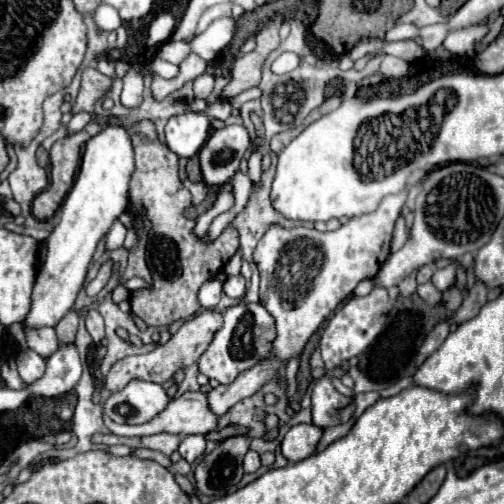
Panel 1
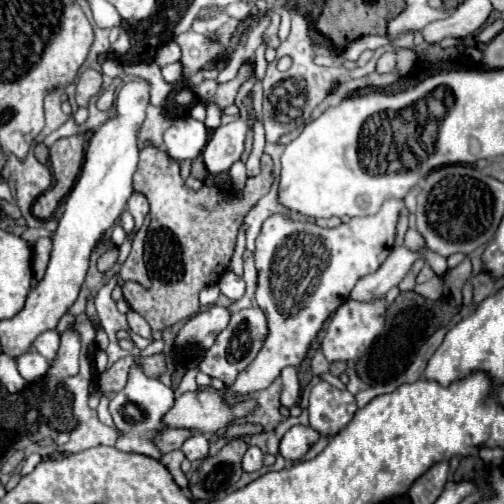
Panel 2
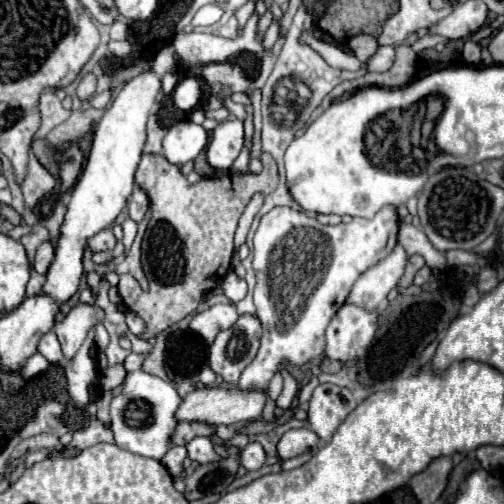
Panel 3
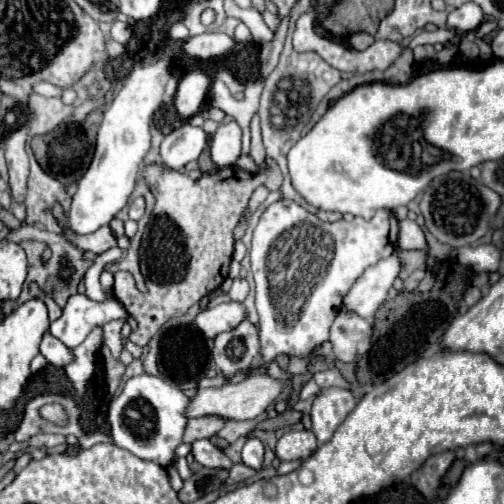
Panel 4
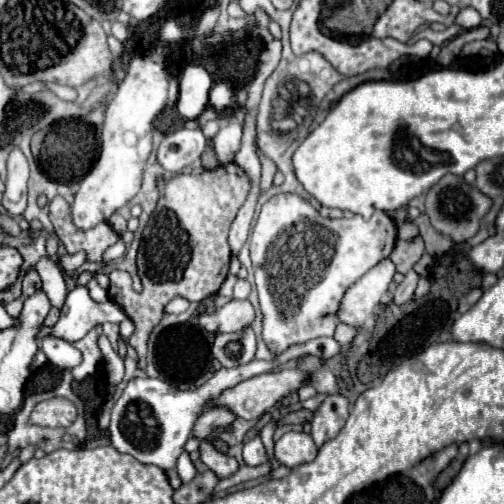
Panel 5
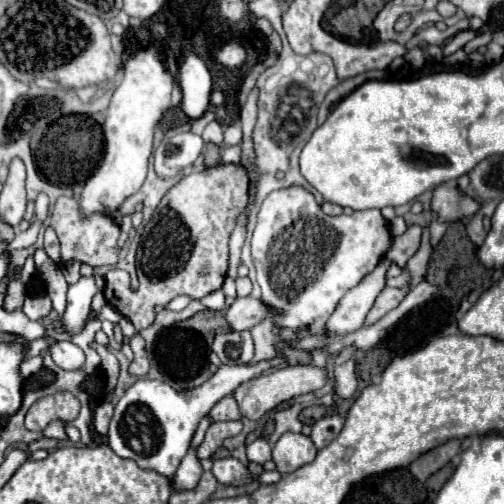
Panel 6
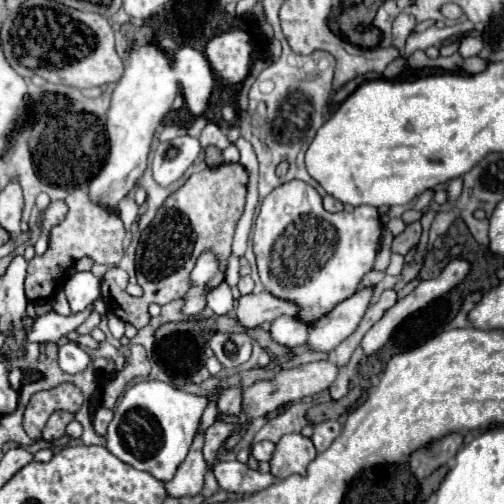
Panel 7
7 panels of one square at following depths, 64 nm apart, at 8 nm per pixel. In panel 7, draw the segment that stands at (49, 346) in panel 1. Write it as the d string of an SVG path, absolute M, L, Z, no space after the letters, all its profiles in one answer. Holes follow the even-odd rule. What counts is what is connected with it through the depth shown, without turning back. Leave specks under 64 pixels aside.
M68 342L58 350L58 364L64 372L78 374L90 366L90 356L74 342Z

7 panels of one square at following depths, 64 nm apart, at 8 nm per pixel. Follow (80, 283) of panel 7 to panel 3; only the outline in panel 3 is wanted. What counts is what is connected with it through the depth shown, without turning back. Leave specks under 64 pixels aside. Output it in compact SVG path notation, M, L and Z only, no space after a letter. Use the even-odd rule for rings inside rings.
M78 302L70 312L64 316L62 322L54 324L54 332L62 344L64 356L70 360L76 350L82 346L86 334L90 328L94 328L98 322L104 320L104 310L96 304Z

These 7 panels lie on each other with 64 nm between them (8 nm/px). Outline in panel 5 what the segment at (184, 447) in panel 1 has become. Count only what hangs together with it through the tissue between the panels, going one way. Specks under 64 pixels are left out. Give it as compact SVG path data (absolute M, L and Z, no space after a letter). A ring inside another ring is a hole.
M202 442L200 444L200 458L202 458L202 462L222 480L222 478L228 478L228 476L232 476L236 470L238 470L238 462L236 462L236 458L232 458L232 456L226 456L226 454L220 454L210 442Z

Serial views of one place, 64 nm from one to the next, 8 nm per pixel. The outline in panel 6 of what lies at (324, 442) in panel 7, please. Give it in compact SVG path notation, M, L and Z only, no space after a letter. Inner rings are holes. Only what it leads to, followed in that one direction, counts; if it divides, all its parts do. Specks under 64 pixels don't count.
M334 414L334 416L324 416L320 418L314 426L312 426L312 442L316 444L318 450L322 450L324 446L328 446L342 430L344 426L344 418L340 414Z

